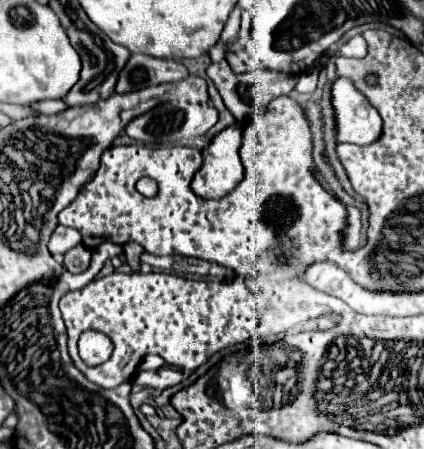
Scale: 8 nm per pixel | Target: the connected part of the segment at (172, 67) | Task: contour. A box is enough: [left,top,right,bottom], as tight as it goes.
[116,54,188,94]

